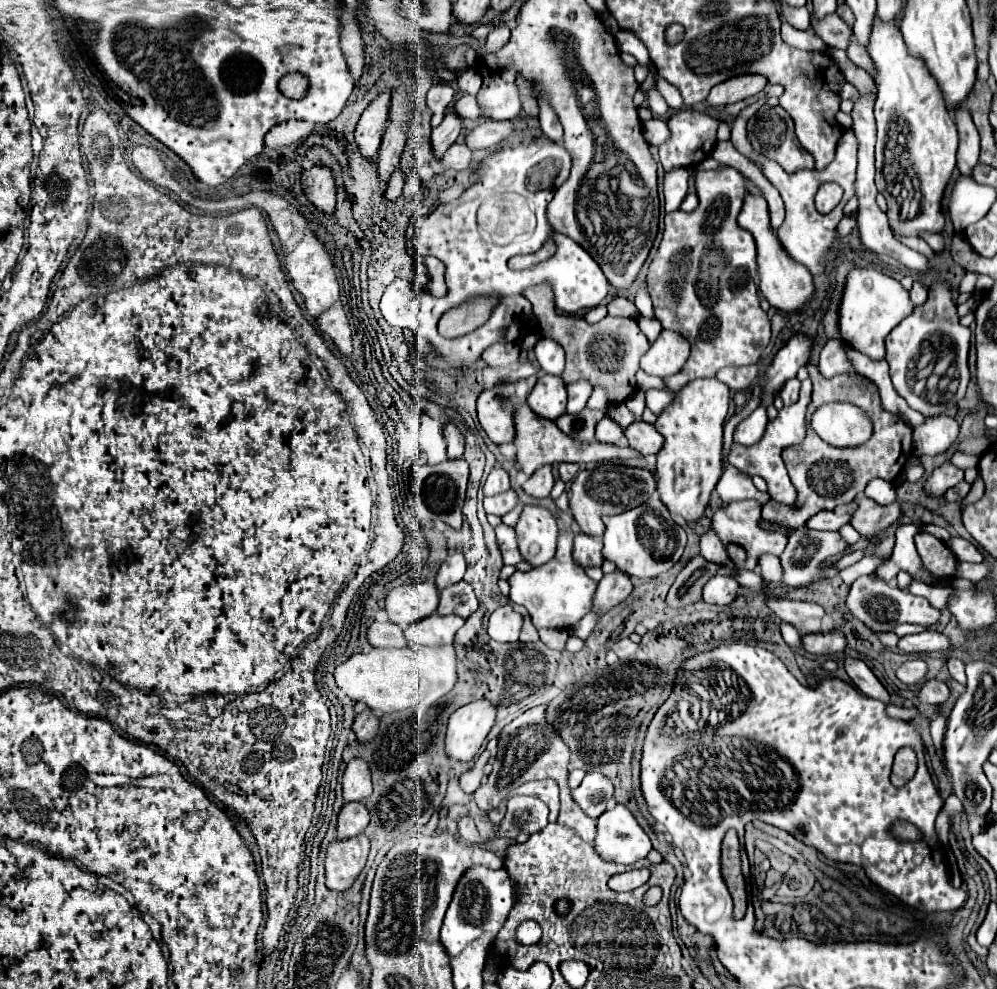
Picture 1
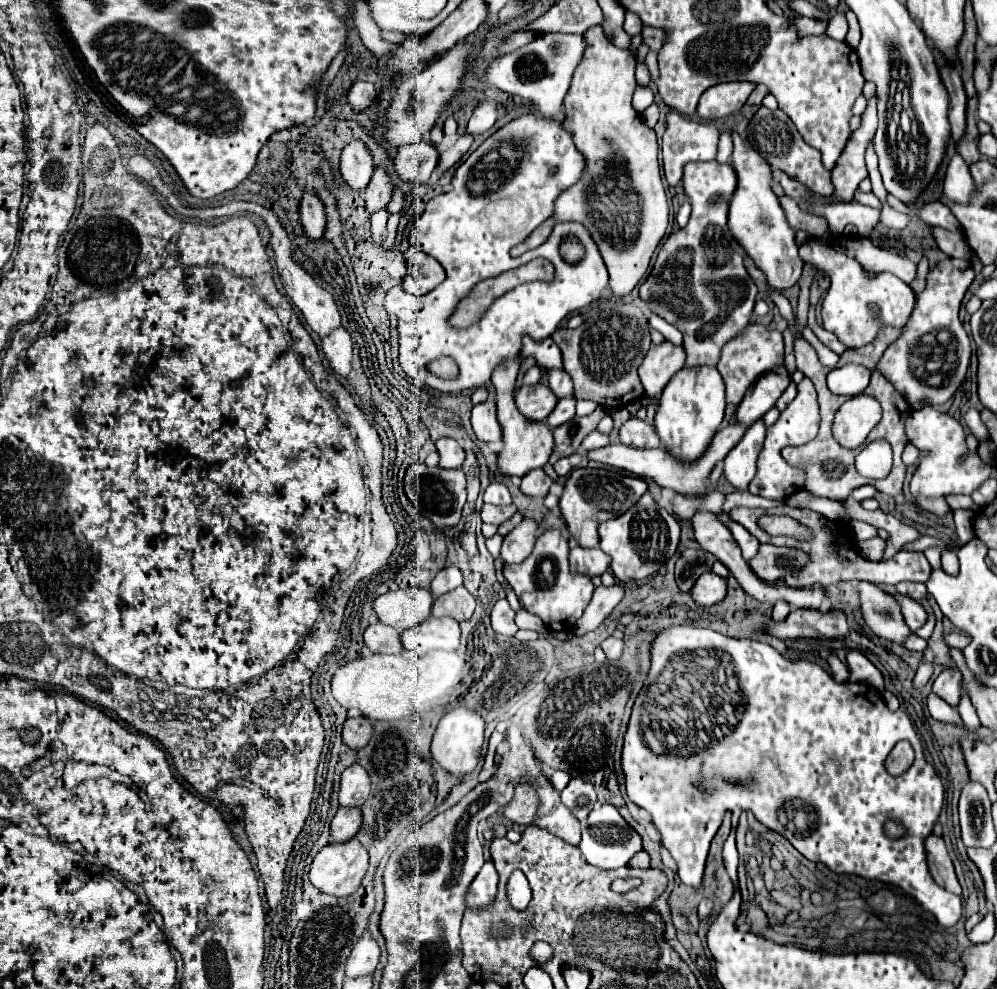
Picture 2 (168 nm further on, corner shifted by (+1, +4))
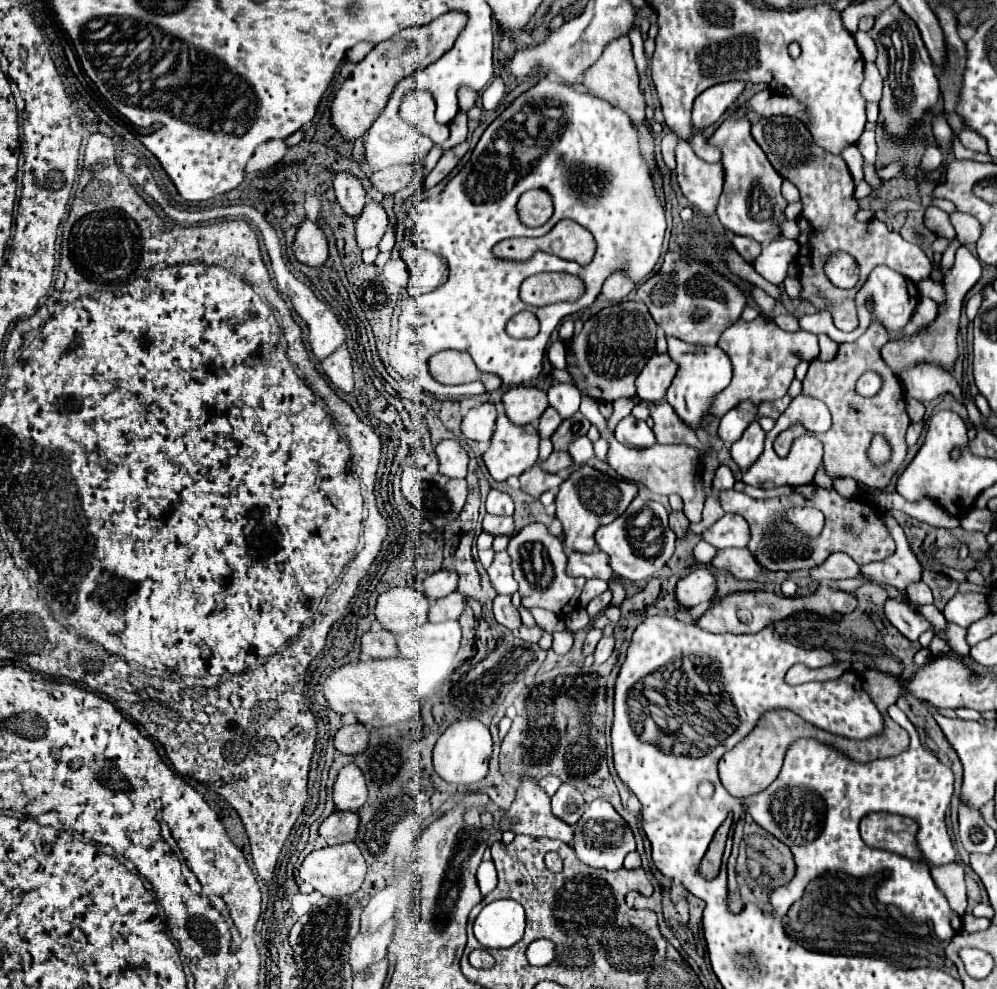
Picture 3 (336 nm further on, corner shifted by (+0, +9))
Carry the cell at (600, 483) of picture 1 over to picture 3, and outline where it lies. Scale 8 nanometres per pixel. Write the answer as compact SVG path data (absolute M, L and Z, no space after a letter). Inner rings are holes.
M582 465L580 469L572 471L570 479L566 479L560 485L560 493L556 495L556 517L560 519L564 527L564 545L578 553L594 551L596 549L596 541L594 541L596 529L620 517L630 505L630 501L634 499L636 491L638 489L634 483L608 477L588 465Z

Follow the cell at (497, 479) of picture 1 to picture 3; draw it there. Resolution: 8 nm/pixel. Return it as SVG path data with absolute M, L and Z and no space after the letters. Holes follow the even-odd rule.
M490 491L488 497L486 497L486 511L490 515L512 515L514 513L514 503L506 493Z

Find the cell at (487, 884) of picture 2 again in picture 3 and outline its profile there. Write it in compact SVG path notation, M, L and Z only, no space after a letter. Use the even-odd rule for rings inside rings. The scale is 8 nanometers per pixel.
M482 861L480 867L478 867L476 877L478 877L478 885L480 885L482 895L488 895L496 887L496 881L498 881L496 879L496 867L494 867L494 863L492 861Z

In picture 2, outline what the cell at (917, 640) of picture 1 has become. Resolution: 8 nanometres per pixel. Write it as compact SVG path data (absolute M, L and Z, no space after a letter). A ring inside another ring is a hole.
M949 632L943 636L943 642L949 646L949 648L959 648L963 650L971 640L967 634L961 634L961 632Z

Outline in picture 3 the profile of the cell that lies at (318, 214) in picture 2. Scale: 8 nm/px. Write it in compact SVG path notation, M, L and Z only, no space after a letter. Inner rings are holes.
M306 219L300 225L292 249L294 249L296 261L302 265L308 265L308 267L322 267L328 259L326 237L324 237L322 229L310 219Z

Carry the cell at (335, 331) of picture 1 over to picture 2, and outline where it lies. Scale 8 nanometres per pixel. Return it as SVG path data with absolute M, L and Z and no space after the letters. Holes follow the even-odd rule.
M343 326L335 328L329 336L325 336L321 348L323 348L323 354L327 356L327 360L331 362L331 368L339 376L347 376L351 370L351 356L353 356L351 354L353 344L351 344L349 332Z

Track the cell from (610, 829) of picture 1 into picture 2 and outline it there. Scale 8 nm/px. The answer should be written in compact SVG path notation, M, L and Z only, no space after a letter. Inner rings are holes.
M603 804L603 806L597 806L595 810L591 810L589 818L583 824L583 838L581 838L579 848L589 864L605 868L605 870L627 866L629 860L639 850L643 850L641 836L625 822L625 818L619 814L619 810L613 804Z

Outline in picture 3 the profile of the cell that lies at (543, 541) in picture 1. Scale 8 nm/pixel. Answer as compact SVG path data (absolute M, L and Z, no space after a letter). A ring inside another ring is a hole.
M506 551L496 553L494 563L488 567L488 575L490 575L490 583L498 595L512 595L518 591L518 583L512 577L510 557Z

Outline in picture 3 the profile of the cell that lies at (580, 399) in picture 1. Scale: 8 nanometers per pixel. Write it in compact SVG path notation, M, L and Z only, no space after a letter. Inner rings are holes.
M548 407L548 409L542 413L542 417L538 419L538 435L540 435L540 437L550 437L550 435L558 429L560 423L562 423L560 415L558 415L552 407Z

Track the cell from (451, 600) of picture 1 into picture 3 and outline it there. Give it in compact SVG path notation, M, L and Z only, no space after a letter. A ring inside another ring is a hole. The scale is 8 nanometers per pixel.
M454 591L450 595L446 595L446 599L438 599L430 603L430 623L440 623L440 621L448 621L448 619L458 619L462 615L466 607L466 599L462 593Z

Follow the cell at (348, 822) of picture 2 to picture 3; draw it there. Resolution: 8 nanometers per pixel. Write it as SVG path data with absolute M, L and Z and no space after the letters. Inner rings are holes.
M334 811L320 823L320 837L326 839L328 845L340 845L354 841L358 831L358 815L352 811Z

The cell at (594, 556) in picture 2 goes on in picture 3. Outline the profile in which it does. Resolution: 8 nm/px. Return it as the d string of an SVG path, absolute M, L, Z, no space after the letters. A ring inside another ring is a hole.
M574 551L568 557L566 573L570 577L584 577L584 579L592 579L592 577L598 577L604 581L612 579L612 571L610 571L606 553L602 553L602 551L594 551L594 553Z

